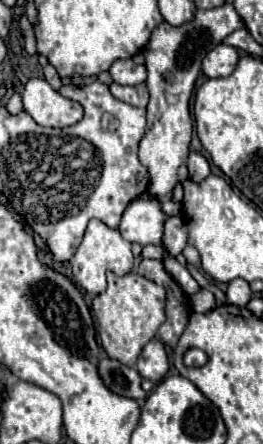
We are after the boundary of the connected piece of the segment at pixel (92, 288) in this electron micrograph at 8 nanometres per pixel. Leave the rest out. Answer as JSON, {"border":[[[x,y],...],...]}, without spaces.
{"border":[[[96,218],[90,220],[82,244],[78,246],[76,254],[70,258],[74,280],[92,296],[106,290],[106,272],[108,270],[112,270],[116,276],[124,276],[126,272],[132,270],[132,262],[134,262],[134,256],[130,250],[130,242],[124,240],[118,230],[108,228],[102,220],[96,220]]]}

